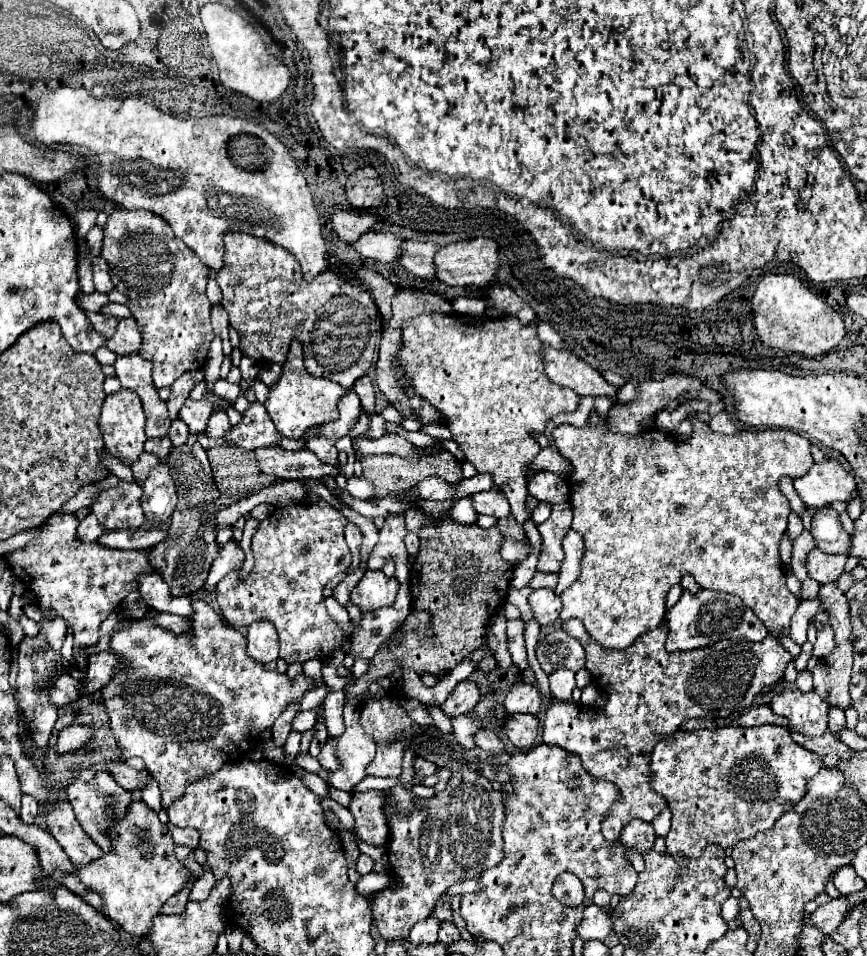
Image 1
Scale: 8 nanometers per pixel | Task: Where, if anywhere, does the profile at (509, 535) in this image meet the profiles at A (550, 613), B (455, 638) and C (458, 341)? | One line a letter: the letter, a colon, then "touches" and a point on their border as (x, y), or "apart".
A: apart
B: touches (500, 547)
C: touches (516, 519)

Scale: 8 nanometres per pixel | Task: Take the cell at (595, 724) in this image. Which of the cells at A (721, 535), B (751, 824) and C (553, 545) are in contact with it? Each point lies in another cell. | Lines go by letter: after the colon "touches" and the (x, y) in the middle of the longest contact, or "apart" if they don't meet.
A: touches (601, 643)
B: touches (651, 768)
C: apart

